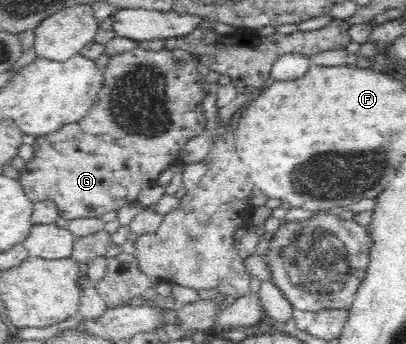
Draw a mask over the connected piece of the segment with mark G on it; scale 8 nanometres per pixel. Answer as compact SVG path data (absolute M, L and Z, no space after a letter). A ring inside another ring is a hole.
M138 47L131 52L122 52L122 54L111 56L109 64L103 69L104 81L102 89L97 93L87 116L79 122L62 126L57 132L35 138L33 145L35 157L26 163L26 169L21 171L21 179L19 180L26 197L32 202L40 200L54 201L58 207L58 215L68 221L86 216L100 218L104 212L110 212L112 208L116 207L116 209L118 209L126 203L137 202L137 196L143 189L154 186L159 178L158 176L160 176L164 170L168 170L170 165L182 160L186 143L190 142L194 136L200 136L206 129L207 120L204 115L202 102L205 96L209 94L208 86L210 86L210 82L208 82L208 76L202 76L202 74L198 72L198 64L199 62L196 56L192 55L188 50L180 48L150 50ZM116 186L126 188L127 194L122 194L122 196L112 194L112 188Z

